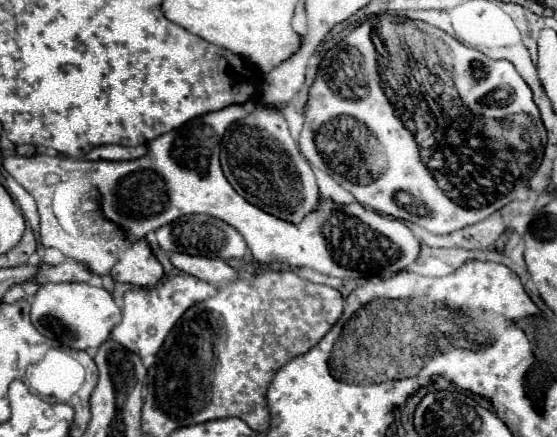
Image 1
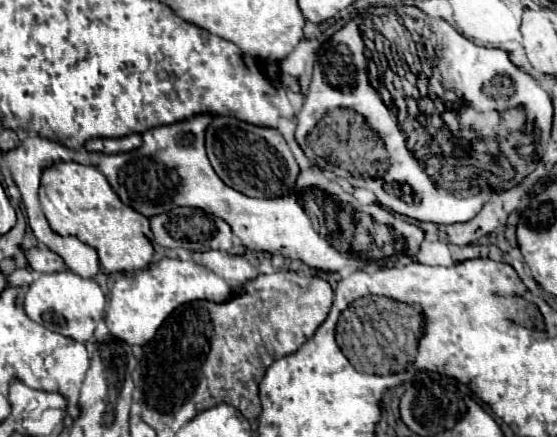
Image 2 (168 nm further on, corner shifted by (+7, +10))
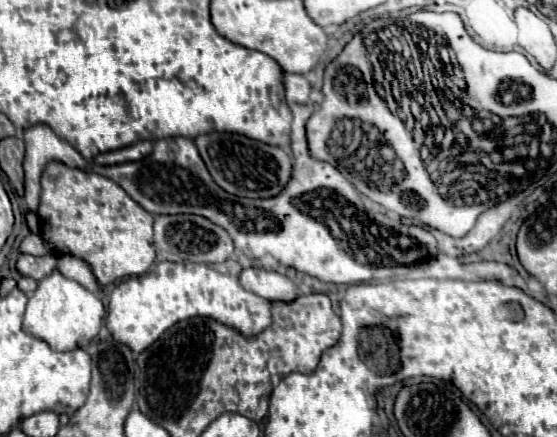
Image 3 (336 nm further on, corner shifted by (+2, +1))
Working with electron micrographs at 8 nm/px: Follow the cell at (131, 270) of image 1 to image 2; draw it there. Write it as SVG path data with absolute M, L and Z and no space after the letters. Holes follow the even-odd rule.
M63 161L47 167L43 171L39 205L49 227L57 235L73 235L97 251L101 271L131 273L151 263L155 247L151 241L149 219L123 205L97 167Z

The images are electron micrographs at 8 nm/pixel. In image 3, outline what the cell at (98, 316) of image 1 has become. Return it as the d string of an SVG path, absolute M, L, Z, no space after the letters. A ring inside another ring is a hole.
M54 270L38 282L36 292L28 298L26 312L22 318L22 330L34 338L44 340L52 350L66 352L88 346L88 342L100 332L102 320L104 306L98 300L98 296Z

